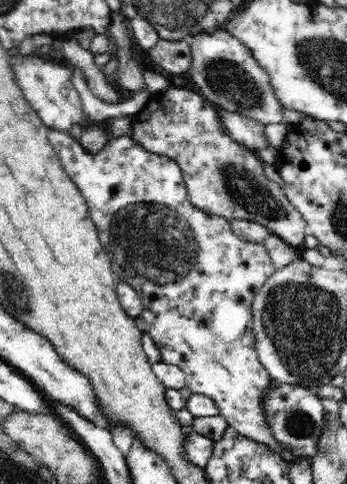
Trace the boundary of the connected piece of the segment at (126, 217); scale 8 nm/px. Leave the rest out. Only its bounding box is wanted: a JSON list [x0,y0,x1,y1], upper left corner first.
[48,128,296,462]

